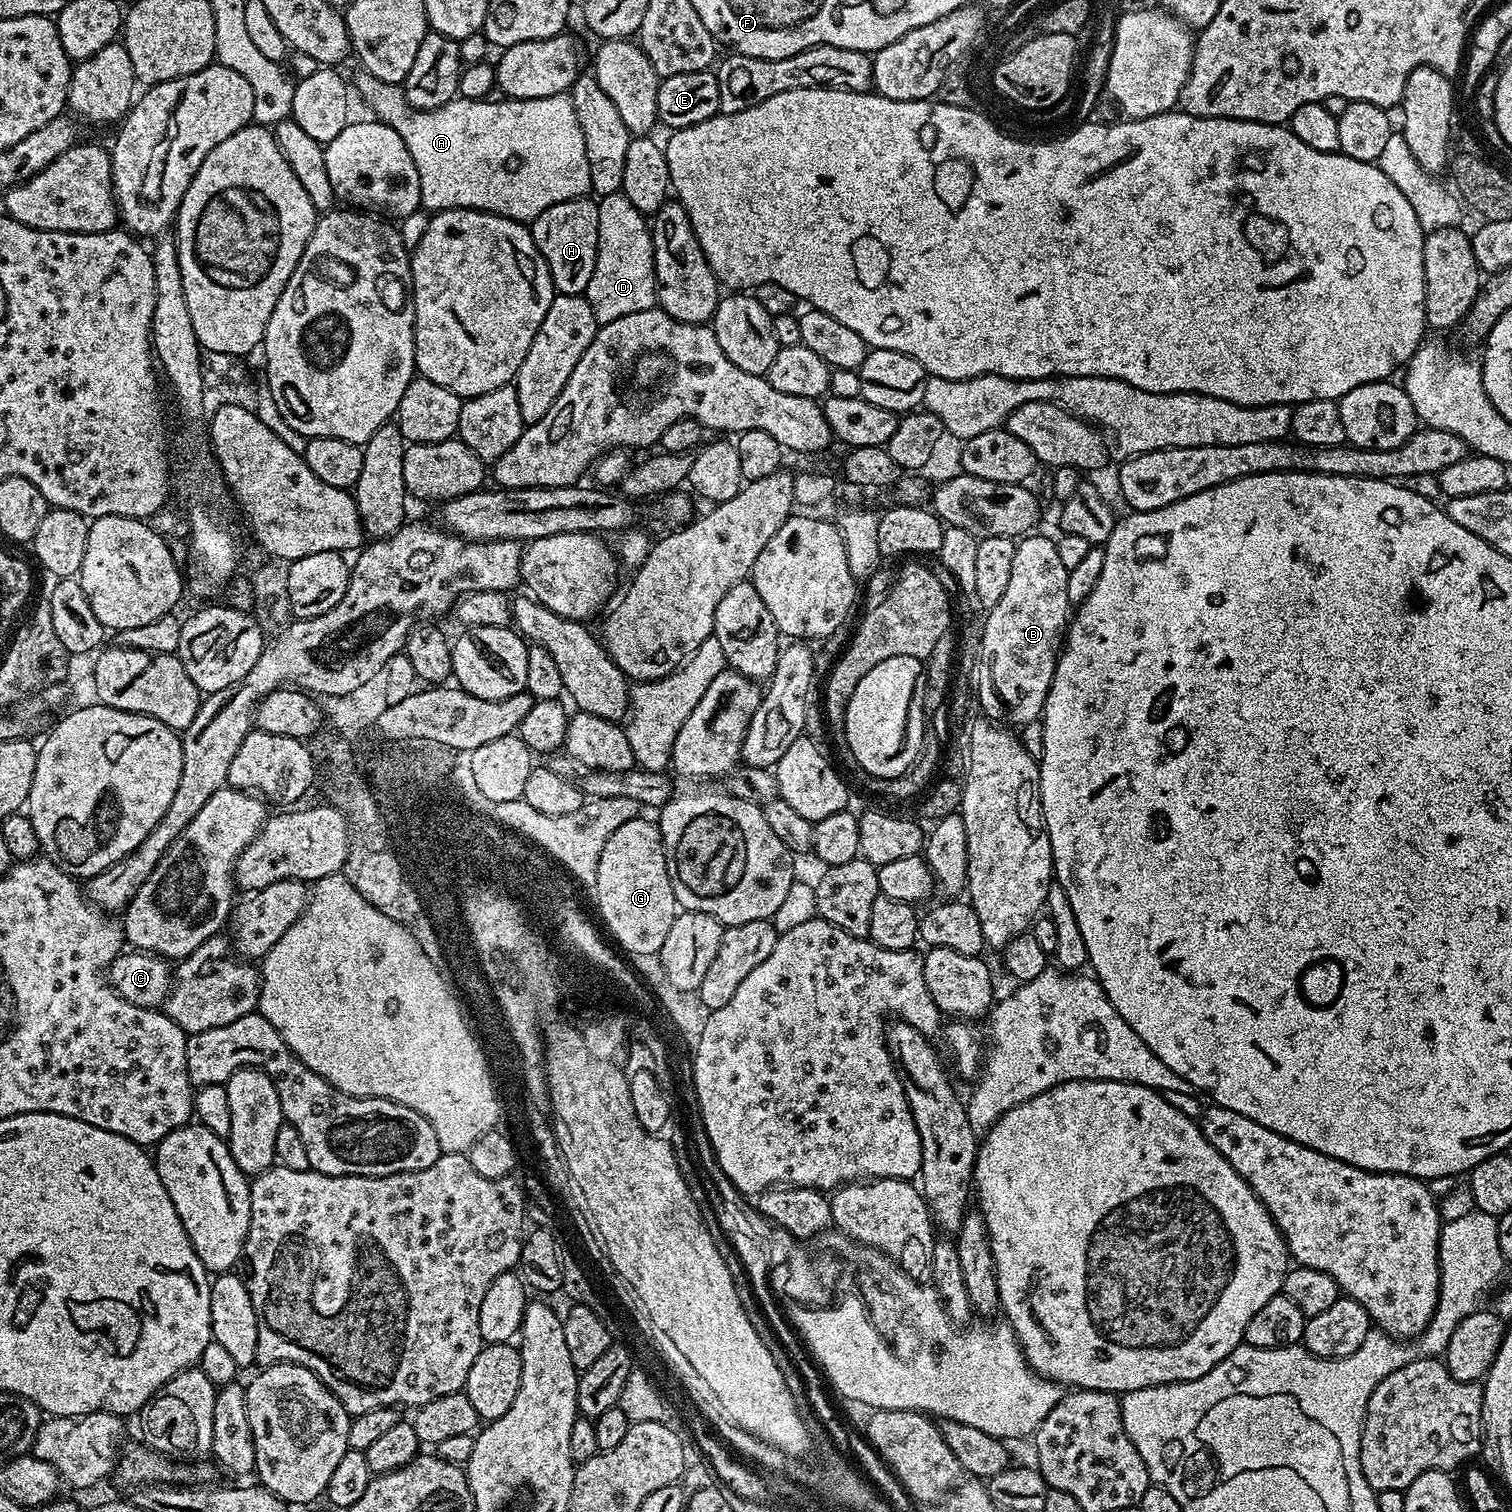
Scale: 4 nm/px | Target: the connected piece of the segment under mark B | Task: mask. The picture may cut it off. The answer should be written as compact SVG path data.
M1025 535L1017 543L1014 562L1010 565L1010 582L1002 593L1002 598L998 598L994 607L987 609L985 616L988 617L983 617L980 630L980 655L974 673L974 696L978 701L978 708L984 711L981 713L987 719L1003 722L1008 726L1023 726L1043 717L1056 660L1060 657L1060 649L1070 623L1070 605L1066 594L1069 569L1062 566L1058 559L1055 539L1051 535L1036 535Z

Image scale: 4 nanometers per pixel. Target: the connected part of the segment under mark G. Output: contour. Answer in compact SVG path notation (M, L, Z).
M644 819L628 821L611 834L598 862L594 893L607 935L629 957L655 957L662 942L666 942L666 934L670 934L670 926L678 914L674 886L670 886L670 874L666 870L666 854L659 827L653 821L651 824Z

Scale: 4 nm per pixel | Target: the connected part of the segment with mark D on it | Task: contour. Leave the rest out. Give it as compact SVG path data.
M623 191L599 197L597 260L583 296L594 310L597 325L657 307L652 230L645 213L639 212Z

